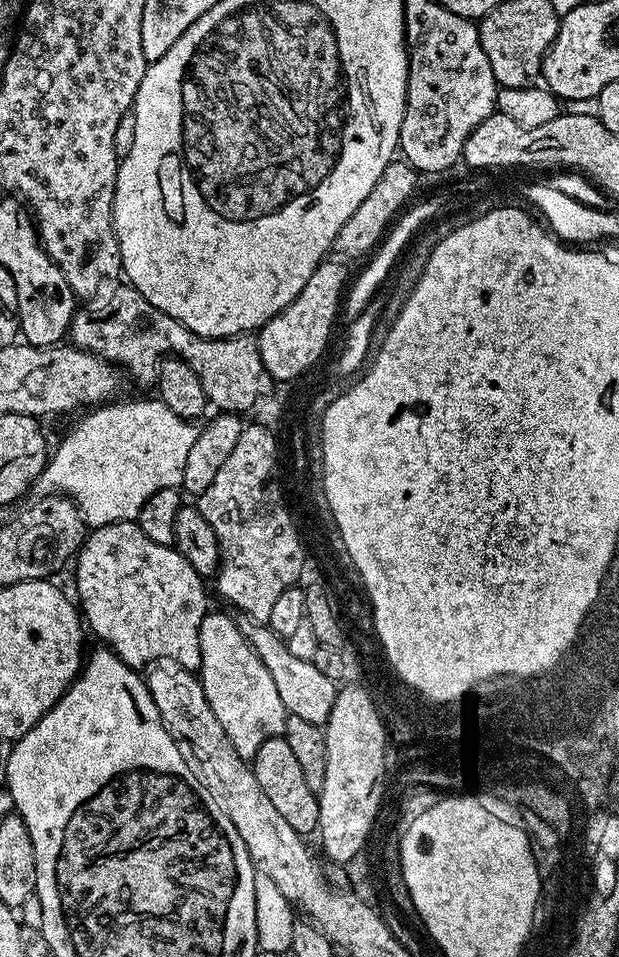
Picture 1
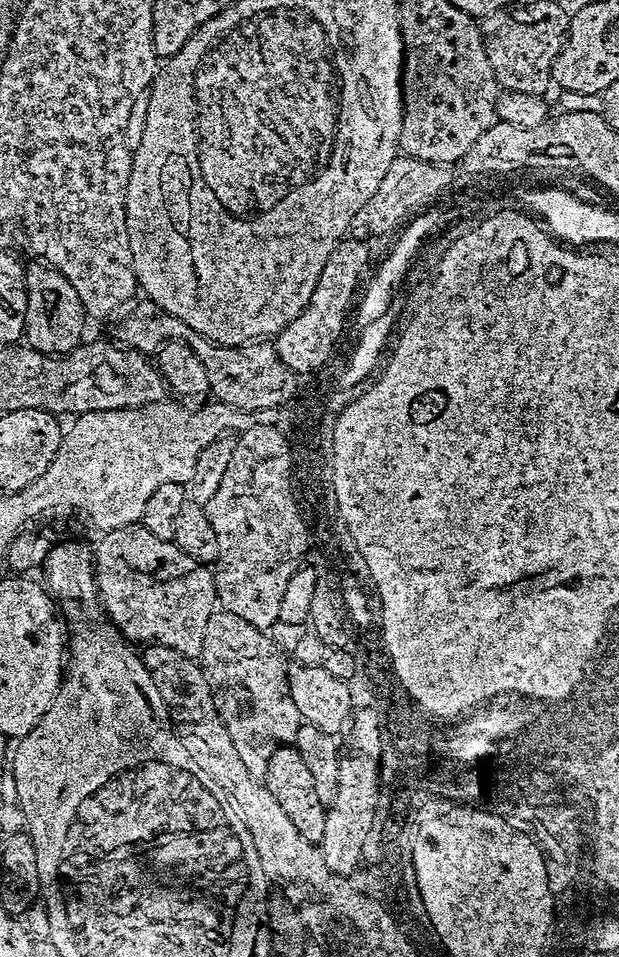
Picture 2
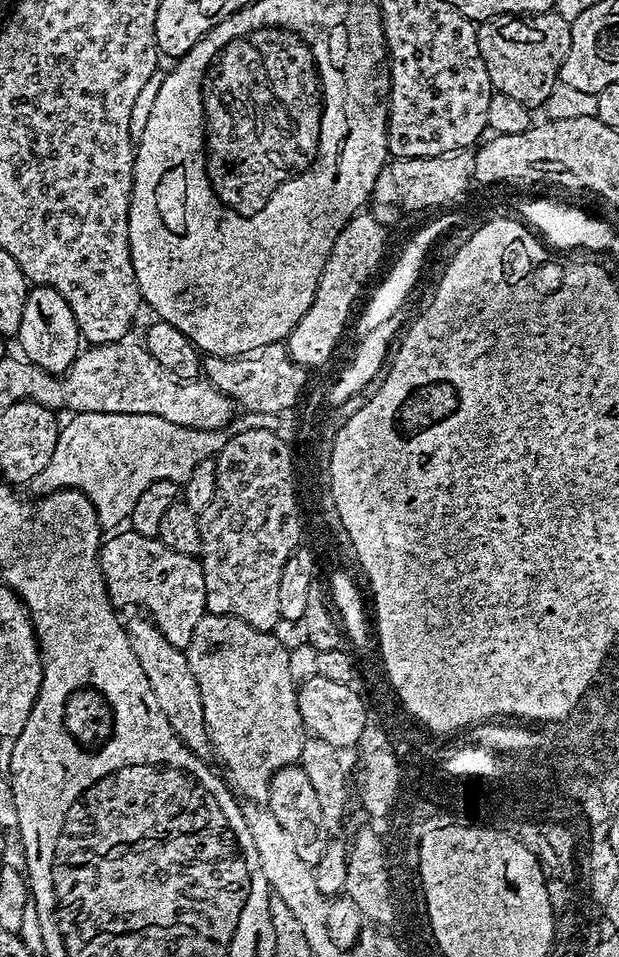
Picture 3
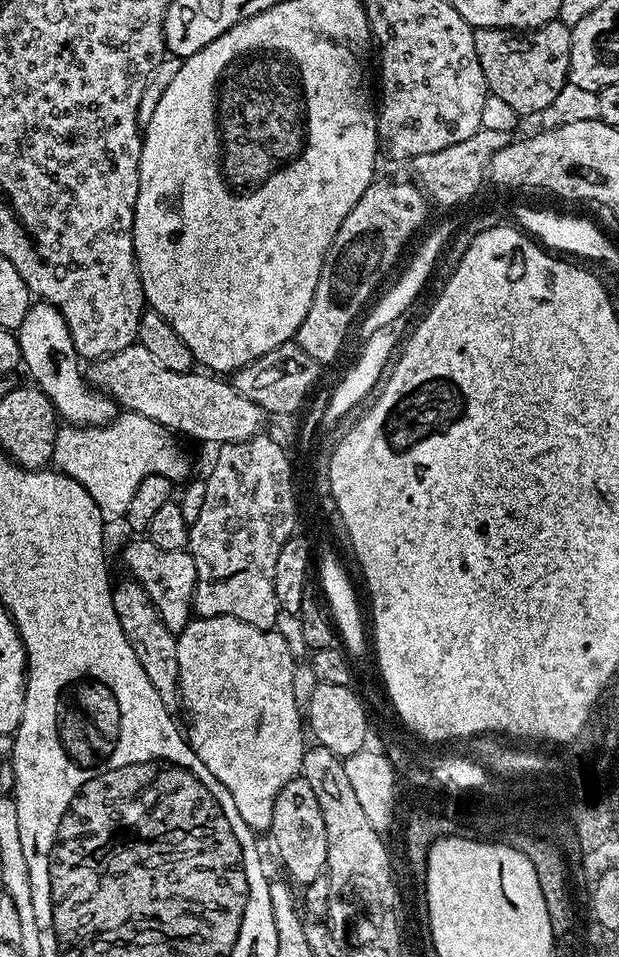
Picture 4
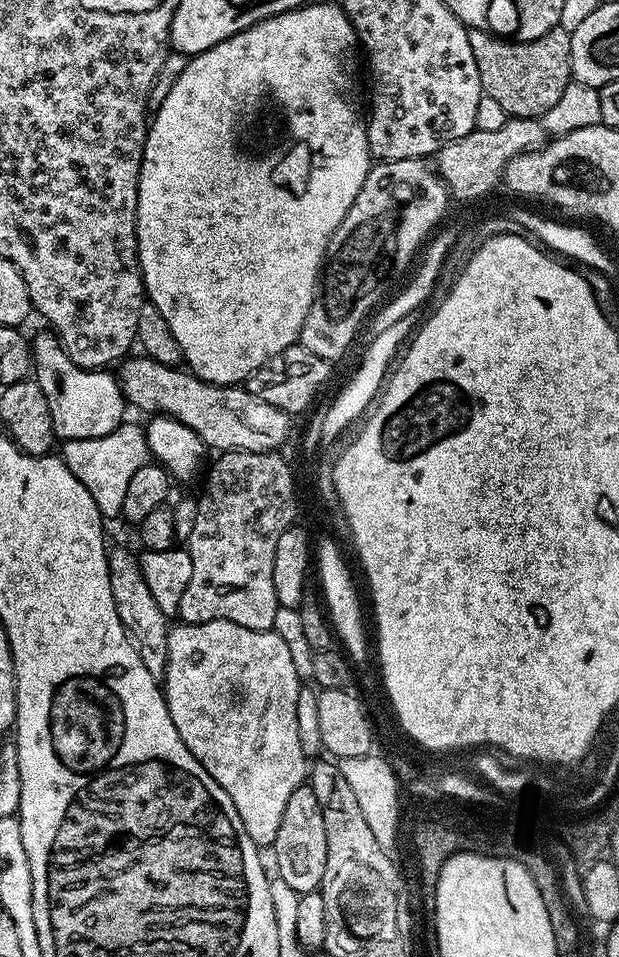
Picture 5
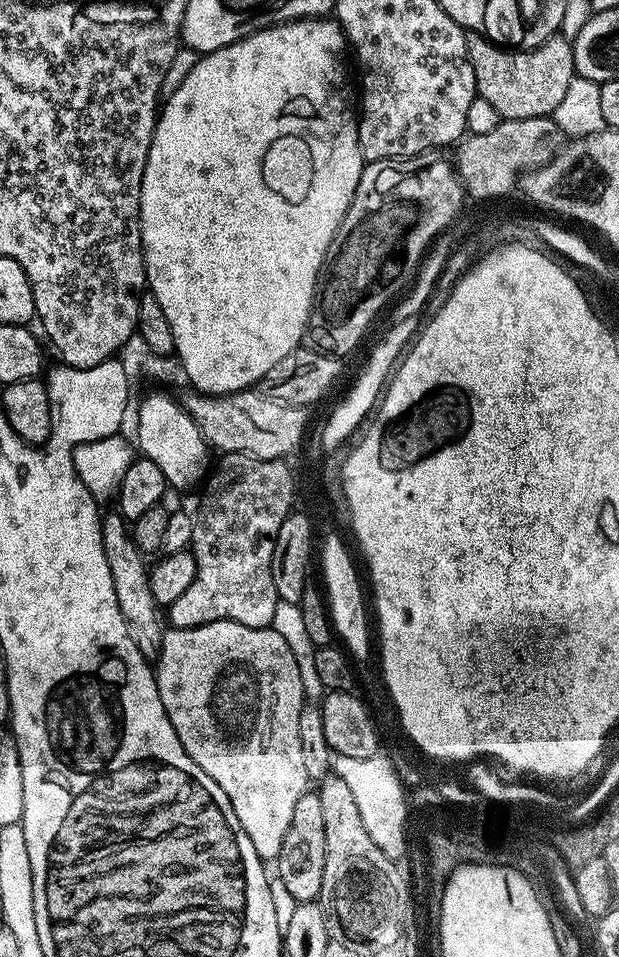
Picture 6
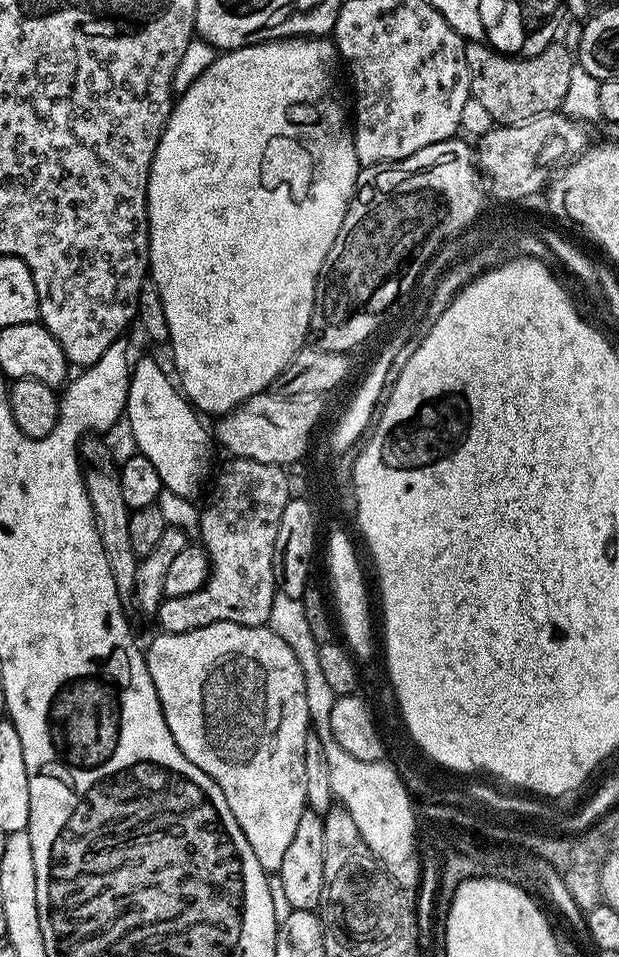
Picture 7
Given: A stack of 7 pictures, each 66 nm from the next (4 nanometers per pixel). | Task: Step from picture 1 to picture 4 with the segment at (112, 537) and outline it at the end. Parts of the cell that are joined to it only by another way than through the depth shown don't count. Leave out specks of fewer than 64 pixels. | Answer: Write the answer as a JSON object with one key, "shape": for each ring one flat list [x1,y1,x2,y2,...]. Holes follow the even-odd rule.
{"shape":[[132,538,124,548,124,564,128,567,127,575,138,581,152,604,158,610,162,622,173,634,179,634,188,621,193,619,192,595,196,589,196,571,191,552,185,550,158,550,147,538]]}

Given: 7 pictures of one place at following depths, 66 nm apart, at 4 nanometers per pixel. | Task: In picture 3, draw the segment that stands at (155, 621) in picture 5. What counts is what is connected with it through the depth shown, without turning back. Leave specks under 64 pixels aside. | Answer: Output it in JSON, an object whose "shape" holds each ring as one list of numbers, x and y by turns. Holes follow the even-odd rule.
{"shape":[[136,615,140,616,123,621,126,638,130,638,130,650,134,650,134,658,138,658,138,666,142,666,142,674,146,674,150,690,154,690,154,698,158,698,158,706,162,706,162,714,166,714,166,722,170,722,176,737,193,752,203,753,208,744,206,718,202,710,202,696,188,666,185,649,166,642,162,632,147,615]]}

